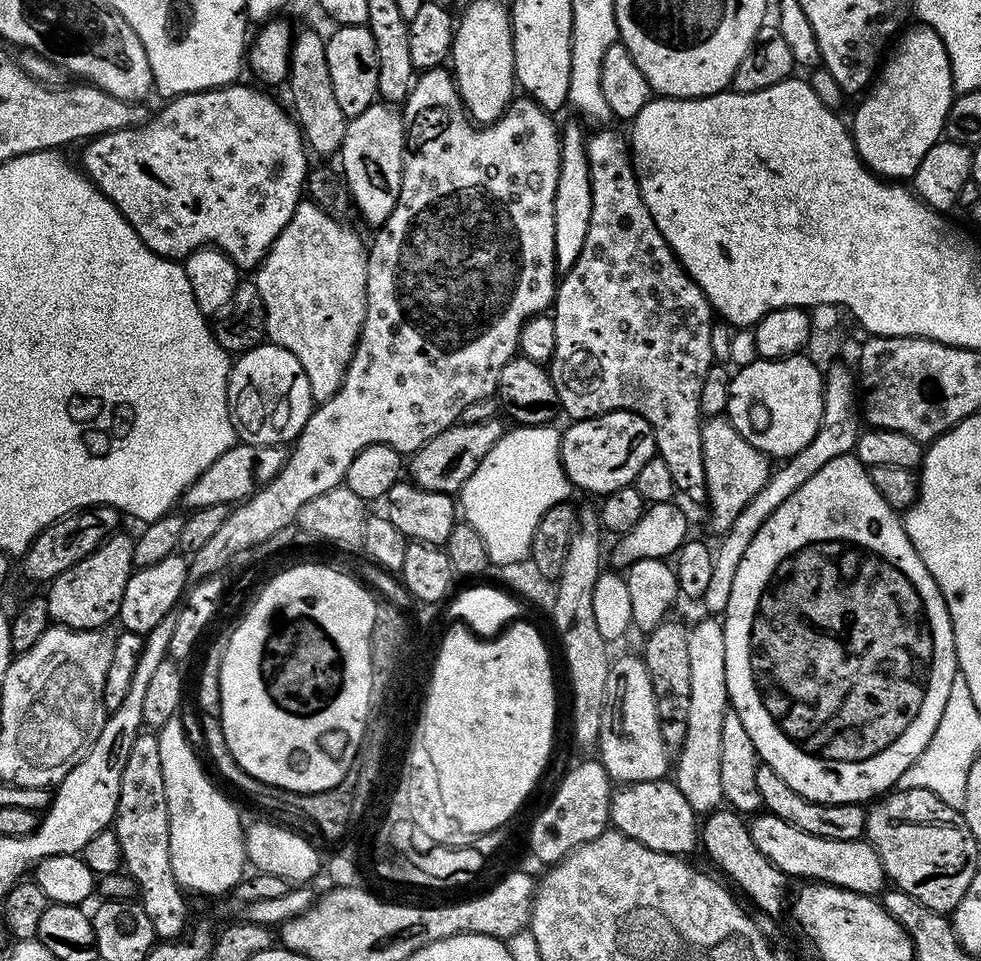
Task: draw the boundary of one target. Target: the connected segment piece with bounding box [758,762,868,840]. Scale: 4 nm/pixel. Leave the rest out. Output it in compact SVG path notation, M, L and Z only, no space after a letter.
M763 762L758 766L758 794L762 794L762 808L767 815L782 818L782 822L790 822L790 826L806 830L806 834L831 840L859 840L865 835L868 814L863 803L823 804L817 800L808 800L790 786L786 786L786 782L782 782L778 774L774 774L770 765Z

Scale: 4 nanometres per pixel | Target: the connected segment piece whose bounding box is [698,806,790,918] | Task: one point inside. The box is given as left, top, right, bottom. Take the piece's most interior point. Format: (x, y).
(724, 834)

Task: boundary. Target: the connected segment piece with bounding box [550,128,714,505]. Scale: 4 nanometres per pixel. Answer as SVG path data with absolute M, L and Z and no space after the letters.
M604 128L601 132L591 133L588 136L588 161L590 162L590 188L592 190L592 209L590 210L590 231L586 233L586 246L582 246L582 254L578 254L578 262L569 272L563 273L562 279L556 286L556 298L554 311L551 313L554 322L554 354L550 361L550 371L554 390L558 390L560 407L563 415L572 420L585 420L591 416L601 416L607 412L623 410L625 412L636 412L654 430L656 439L656 451L666 462L670 475L674 478L674 486L677 493L682 497L689 496L694 503L703 505L708 498L708 487L706 486L706 466L702 454L702 417L699 410L699 398L702 393L703 383L706 382L707 372L714 365L714 357L710 344L711 328L714 323L712 303L706 298L706 294L696 283L694 278L678 262L676 255L670 250L666 238L654 226L654 218L650 218L650 210L646 210L646 202L640 193L640 184L636 180L636 169L632 166L630 155L630 140L627 135L615 132L612 128Z

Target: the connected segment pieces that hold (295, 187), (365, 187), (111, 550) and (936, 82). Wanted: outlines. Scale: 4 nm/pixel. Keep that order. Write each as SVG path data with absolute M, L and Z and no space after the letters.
M237 82L228 84L224 88L211 88L201 92L187 92L181 96L173 96L165 103L168 105L157 116L155 113L142 124L107 132L106 135L95 137L83 145L82 168L88 179L99 188L102 194L106 194L108 200L114 202L114 206L123 214L126 222L130 222L138 238L142 238L142 242L151 252L169 258L183 258L190 255L195 248L211 246L225 252L237 268L255 270L264 261L267 252L272 249L272 243L278 238L278 234L282 234L286 222L294 218L294 210L302 203L303 196L300 195L305 195L306 181L310 175L309 153L306 151L304 134L300 131L300 125L296 123L293 113L285 105L284 109L274 97L267 96L266 93L259 92L258 89L244 83Z
M383 102L371 104L358 116L349 119L338 153L344 178L360 216L368 224L384 225L397 205L404 169L403 115Z
M124 530L117 531L99 544L82 562L74 562L70 570L62 570L58 578L47 585L48 619L61 628L72 628L76 632L94 632L107 629L108 623L120 615L122 594L126 582L133 574L134 539Z
M918 22L912 28L907 27L901 38L892 56L890 54L885 59L887 62L884 68L881 67L877 82L862 98L865 99L854 114L853 124L850 124L856 152L865 167L888 180L906 180L916 172L918 163L926 151L941 139L945 119L956 96L949 56L937 32L932 27L926 27L925 24Z

